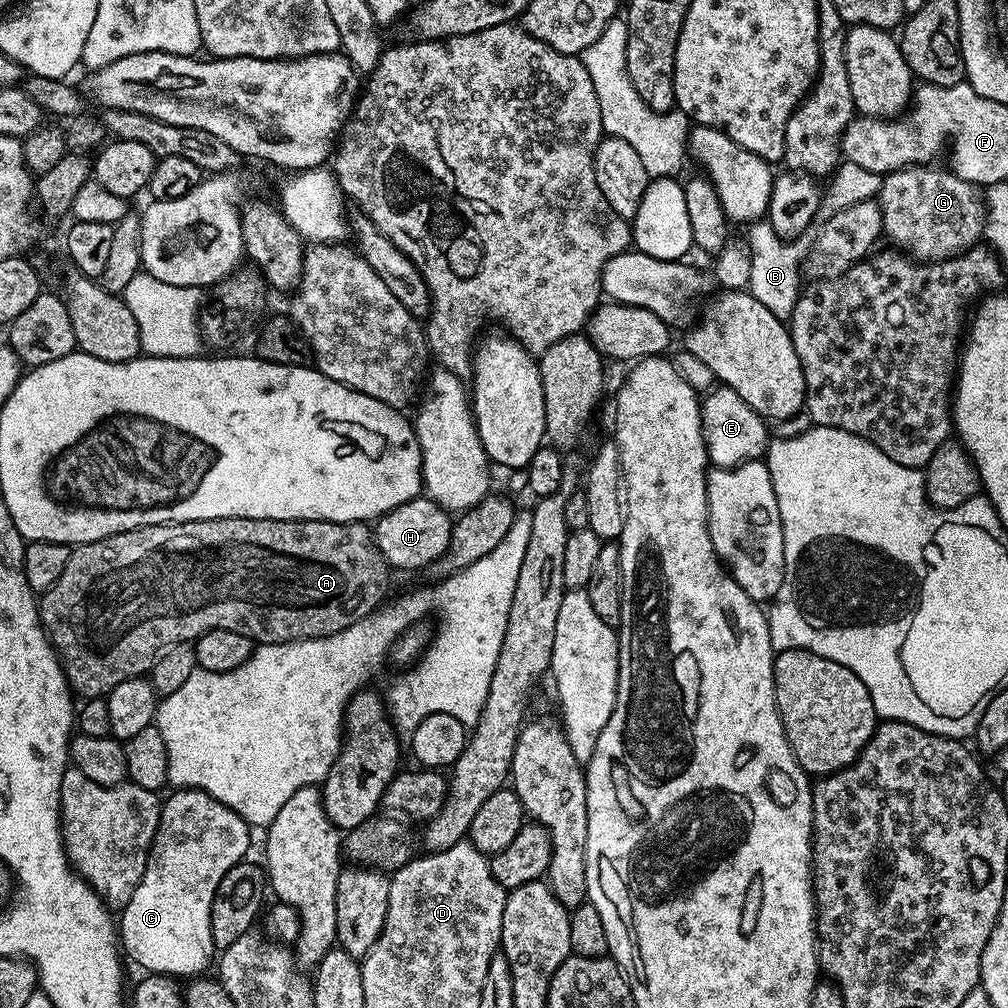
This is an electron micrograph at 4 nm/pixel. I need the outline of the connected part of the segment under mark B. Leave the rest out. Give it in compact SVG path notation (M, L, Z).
M761 218L746 228L746 239L750 248L750 278L747 291L752 293L770 314L779 320L787 321L791 317L796 300L802 295L802 265L806 259L805 253L800 253L799 243L783 240L769 226L767 219Z

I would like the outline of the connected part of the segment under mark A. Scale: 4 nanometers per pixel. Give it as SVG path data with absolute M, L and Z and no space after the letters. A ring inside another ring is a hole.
M245 516L234 518L214 518L213 520L187 520L181 524L151 524L134 530L119 532L94 542L77 544L72 548L66 562L66 570L58 577L58 582L49 592L39 597L40 623L48 641L56 649L60 663L64 665L64 676L68 687L77 697L95 700L107 697L118 682L126 678L144 676L151 673L156 657L175 644L192 644L202 634L210 630L234 630L238 634L251 636L257 645L285 644L291 640L313 640L346 630L354 622L372 615L385 603L384 591L388 588L390 566L378 550L373 529L364 522L343 524L329 520L255 520Z

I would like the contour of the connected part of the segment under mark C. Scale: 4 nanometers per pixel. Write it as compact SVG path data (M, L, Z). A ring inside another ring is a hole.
M182 788L171 793L169 800L163 801L160 809L160 821L156 837L152 840L152 849L148 852L146 870L134 898L119 913L118 931L123 955L133 960L143 971L158 976L173 978L196 978L208 967L213 967L218 949L210 934L210 914L218 882L235 864L241 863L248 852L248 843L252 836L250 826L230 806L218 802L210 794L197 788Z

